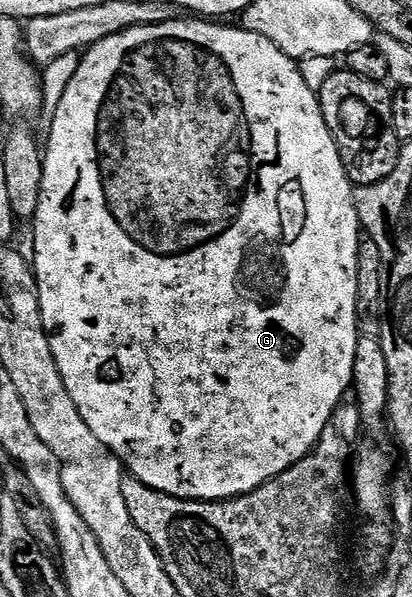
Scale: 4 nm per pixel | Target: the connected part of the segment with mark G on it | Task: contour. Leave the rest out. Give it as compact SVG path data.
M181 19L167 21L157 25L130 27L130 31L122 31L118 35L110 35L110 39L102 39L81 56L77 74L71 79L62 101L58 104L51 128L47 130L48 145L43 146L44 170L42 171L42 195L38 199L38 211L30 222L32 228L32 253L30 261L36 274L40 314L44 330L50 343L50 351L54 355L54 363L58 363L58 371L66 383L66 391L70 391L70 399L74 399L74 407L78 407L78 415L86 419L86 427L106 443L106 447L120 460L121 466L131 476L142 483L154 487L160 493L181 497L187 501L229 501L231 497L241 497L282 475L294 463L298 463L318 443L322 431L332 420L332 414L345 400L344 392L353 388L354 363L360 342L360 325L356 322L356 300L358 299L358 247L362 230L356 204L352 198L354 186L344 170L340 158L340 149L332 137L330 127L320 110L320 99L317 90L306 87L306 79L302 79L299 64L287 57L270 39L258 35L254 31L246 31L232 23L217 23L212 19Z

